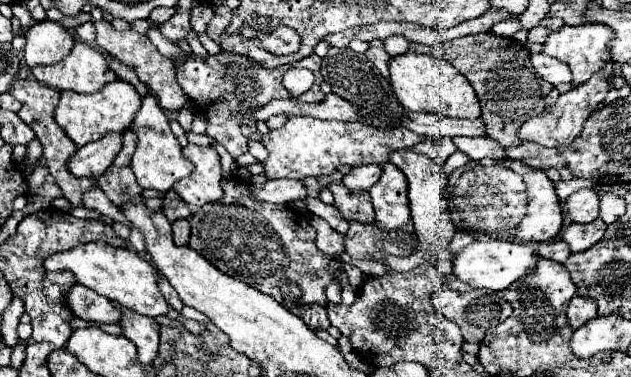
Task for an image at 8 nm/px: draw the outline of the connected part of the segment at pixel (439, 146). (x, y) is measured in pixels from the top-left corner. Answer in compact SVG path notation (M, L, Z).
M424 136L424 140L418 146L412 146L412 150L430 156L434 162L438 162L442 166L446 162L446 158L456 152L456 146L454 146L452 138L430 138L430 136Z

